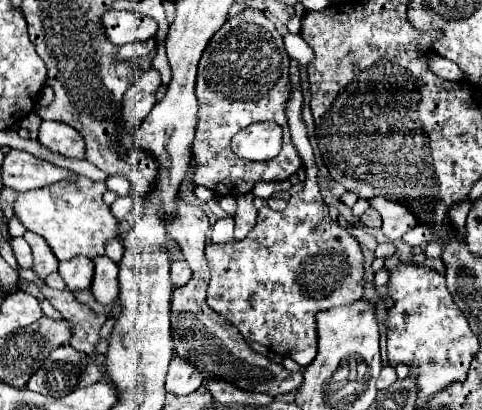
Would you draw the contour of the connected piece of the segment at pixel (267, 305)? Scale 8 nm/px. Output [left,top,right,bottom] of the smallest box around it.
[205,60,365,368]

